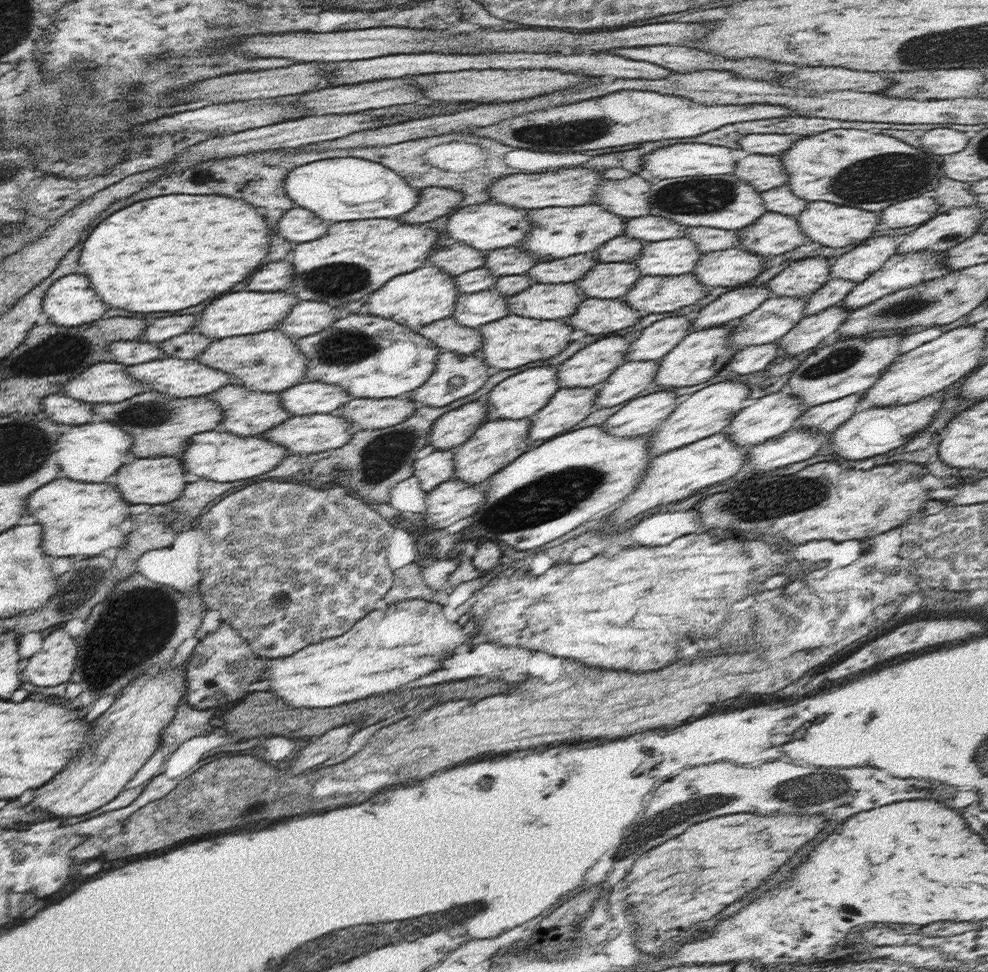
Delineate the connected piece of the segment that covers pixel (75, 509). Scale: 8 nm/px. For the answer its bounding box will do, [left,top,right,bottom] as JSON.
[28,478,131,558]

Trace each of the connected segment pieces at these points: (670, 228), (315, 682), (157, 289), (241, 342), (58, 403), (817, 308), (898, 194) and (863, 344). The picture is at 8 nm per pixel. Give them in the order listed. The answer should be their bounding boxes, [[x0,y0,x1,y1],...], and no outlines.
[[623,215,686,242],[262,598,468,708],[80,196,268,312],[195,328,308,393],[42,392,93,425],[804,278,856,316],[780,129,943,213],[787,332,904,409]]

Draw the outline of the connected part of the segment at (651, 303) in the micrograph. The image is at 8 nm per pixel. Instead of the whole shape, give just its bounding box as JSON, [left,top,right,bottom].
[623,272,708,317]

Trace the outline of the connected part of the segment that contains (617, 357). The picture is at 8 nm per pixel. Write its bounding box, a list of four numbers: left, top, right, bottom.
[557,336,631,388]

